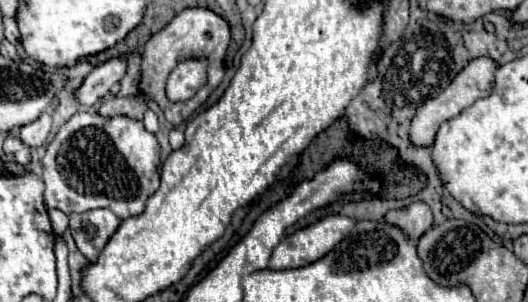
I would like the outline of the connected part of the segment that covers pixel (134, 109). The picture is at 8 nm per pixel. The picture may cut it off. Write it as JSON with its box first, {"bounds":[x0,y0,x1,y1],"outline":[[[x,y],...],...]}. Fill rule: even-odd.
{"bounds":[98,92,146,120],"outline":[[[142,92],[128,96],[128,98],[114,96],[112,100],[106,100],[98,110],[98,114],[104,116],[104,118],[128,116],[128,118],[134,118],[134,120],[142,120],[144,112],[146,112],[146,96]]]}

